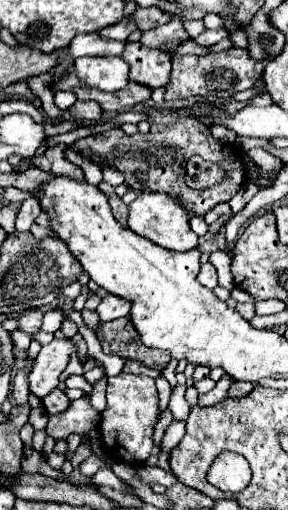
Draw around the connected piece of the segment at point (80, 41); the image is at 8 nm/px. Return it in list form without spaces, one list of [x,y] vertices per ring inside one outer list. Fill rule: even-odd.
[[[83,33],[77,35],[71,45],[69,45],[69,57],[77,59],[77,57],[85,57],[85,55],[121,55],[123,53],[125,43],[119,41],[111,41],[111,39],[103,39],[99,33]]]

